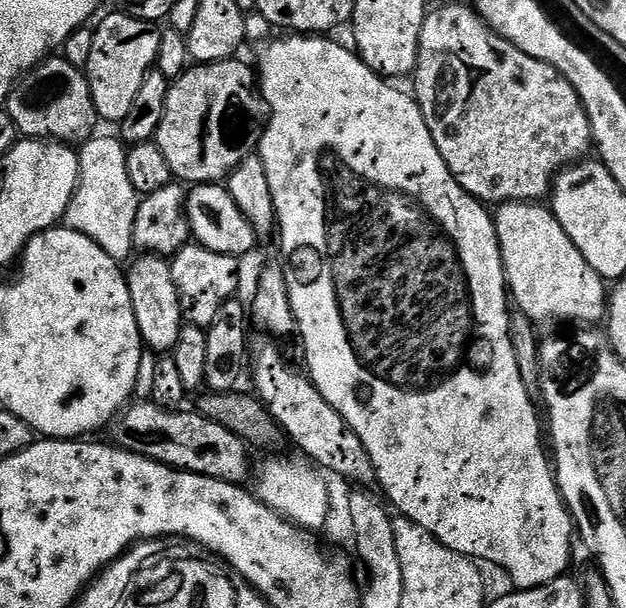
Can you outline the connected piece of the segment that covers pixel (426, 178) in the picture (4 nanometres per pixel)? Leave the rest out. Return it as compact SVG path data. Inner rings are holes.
M292 33L290 36L279 36L276 42L273 42L274 40L268 41L262 47L264 50L259 54L259 66L257 65L257 85L263 95L263 101L269 107L267 129L263 132L263 139L259 141L257 157L265 164L265 176L269 176L269 192L273 192L277 238L283 241L283 254L287 257L285 269L289 304L293 304L297 338L303 341L303 354L307 357L306 373L309 375L312 384L317 388L317 392L321 392L321 396L325 400L329 400L329 404L333 404L335 411L347 422L348 428L359 437L361 444L365 444L365 452L369 452L369 460L373 460L378 485L383 485L383 490L387 493L388 499L386 498L386 501L396 511L399 509L398 513L402 517L415 521L421 528L425 528L425 531L431 533L445 548L452 549L453 552L463 553L469 558L500 565L512 577L512 584L515 588L528 590L529 588L544 586L568 573L567 565L571 562L573 519L571 511L568 510L563 498L559 495L559 483L555 481L555 471L549 461L548 451L545 449L544 435L543 438L539 435L539 426L541 430L540 411L539 414L535 411L538 410L536 403L532 402L529 392L525 392L525 384L521 384L521 372L517 368L517 356L513 356L513 340L509 340L511 310L509 309L507 273L503 267L503 257L497 240L492 211L479 199L469 192L465 192L465 188L461 188L461 184L457 184L453 172L449 172L445 160L441 160L441 152L437 152L437 144L433 144L433 136L425 124L425 116L421 116L421 108L414 97L410 93L402 94L395 87L398 85L392 84L388 79L381 78L378 74L373 73L350 45L347 45L348 47L342 46L341 43L334 42L331 38L334 37L304 36L297 33Z

